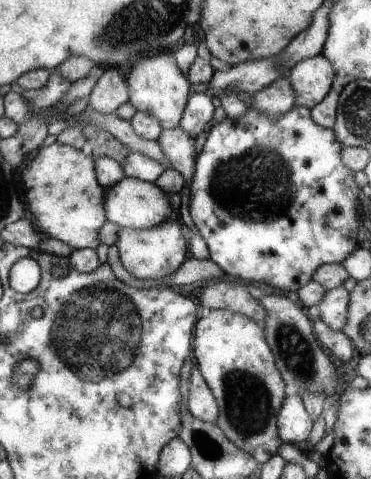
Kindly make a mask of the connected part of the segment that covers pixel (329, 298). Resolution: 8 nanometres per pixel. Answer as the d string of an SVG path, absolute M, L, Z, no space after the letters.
M343 286L326 291L313 313L317 313L330 328L342 331L347 325L349 296Z

